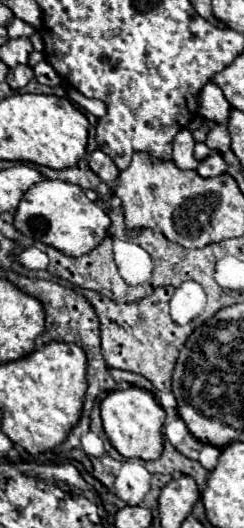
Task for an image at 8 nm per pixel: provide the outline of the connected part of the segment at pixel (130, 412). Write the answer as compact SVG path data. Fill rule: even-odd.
M129 388L125 392L113 390L107 394L107 398L101 402L101 418L103 428L109 438L109 442L115 446L115 450L125 458L141 458L141 460L157 460L163 452L163 422L165 422L165 410L153 400L149 392L143 388Z

